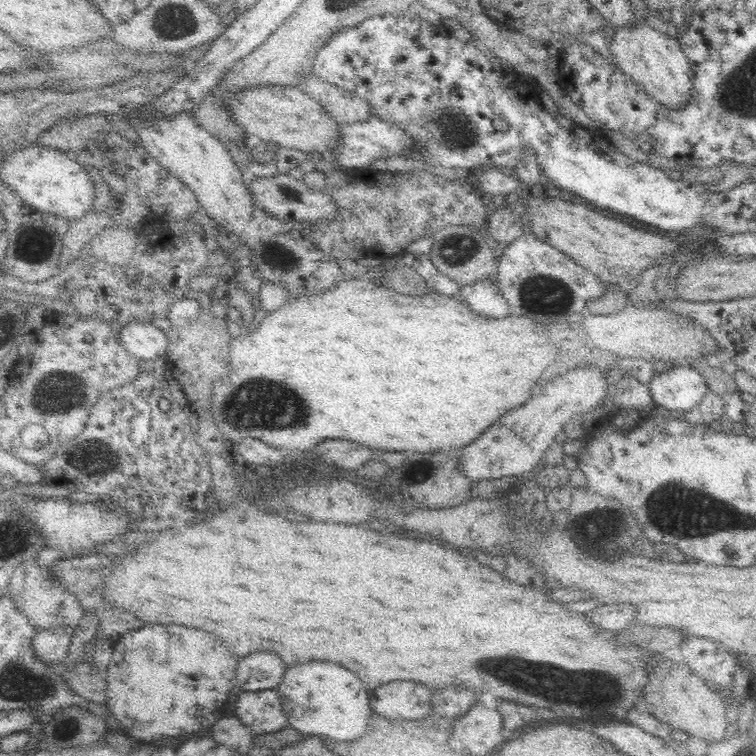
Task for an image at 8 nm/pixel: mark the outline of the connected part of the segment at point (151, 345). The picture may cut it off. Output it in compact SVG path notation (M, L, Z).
M132 321L120 326L119 336L120 344L124 344L124 348L130 354L134 354L142 360L152 360L152 362L164 360L168 346L164 325Z

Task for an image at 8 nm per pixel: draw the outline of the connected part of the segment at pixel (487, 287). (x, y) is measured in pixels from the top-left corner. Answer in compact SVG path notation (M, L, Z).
M495 277L484 279L476 284L462 285L457 296L468 302L468 306L474 312L484 314L488 318L504 318L510 314L508 301L501 293Z

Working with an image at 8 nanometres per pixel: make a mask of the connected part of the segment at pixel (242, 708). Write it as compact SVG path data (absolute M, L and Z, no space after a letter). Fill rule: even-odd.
M276 690L242 692L234 713L257 738L267 732L286 727L286 714L282 714L280 694Z

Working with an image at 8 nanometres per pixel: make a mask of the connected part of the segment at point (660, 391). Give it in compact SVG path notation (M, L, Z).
M692 366L659 367L647 385L658 411L667 414L688 412L709 391L705 376Z

